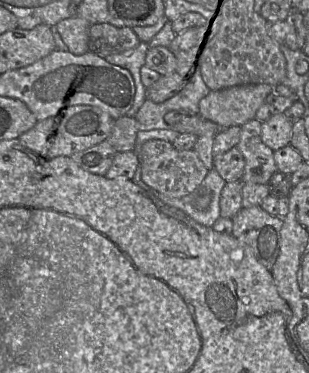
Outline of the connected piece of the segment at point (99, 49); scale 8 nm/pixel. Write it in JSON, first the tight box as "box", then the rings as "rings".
{"box":[89,23,140,58],"rings":[[[108,23],[89,26],[89,51],[105,58],[111,54],[118,54],[133,49],[140,40],[130,27],[116,27]]]}

